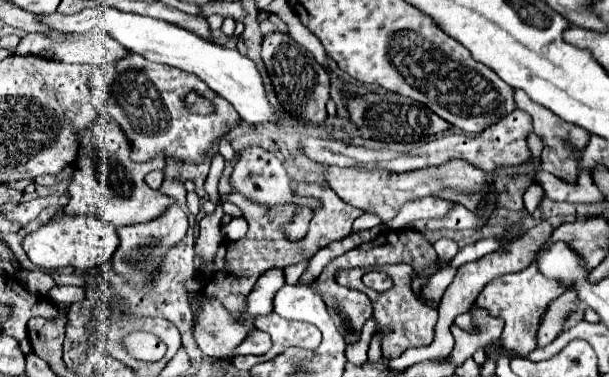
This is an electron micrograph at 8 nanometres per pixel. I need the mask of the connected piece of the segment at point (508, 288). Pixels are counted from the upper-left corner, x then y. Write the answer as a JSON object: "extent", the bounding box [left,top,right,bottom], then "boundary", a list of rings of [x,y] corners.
{"extent":[477,263,565,355],"boundary":[[[531,263],[527,269],[509,273],[503,277],[497,277],[477,297],[477,305],[485,307],[491,315],[505,319],[505,331],[503,331],[503,347],[509,351],[517,351],[519,355],[529,355],[537,347],[537,329],[541,325],[541,319],[547,311],[547,305],[557,299],[561,293],[565,293],[565,285],[557,279],[549,279],[539,273],[537,263]]]}

